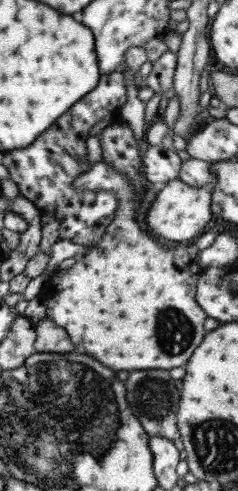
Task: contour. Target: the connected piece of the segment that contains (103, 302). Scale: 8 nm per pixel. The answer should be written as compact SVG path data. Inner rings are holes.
M102 158L79 175L73 185L78 189L88 190L92 186L99 190L112 191L119 203L100 243L90 247L90 251L87 250L80 261L76 258L70 269L63 270L58 277L52 297L44 301L45 317L68 333L74 351L84 353L114 371L180 367L182 363L186 363L192 349L200 343L204 335L202 321L207 317L194 301L197 279L202 271L197 262L198 250L194 242L166 249L140 230L134 220L134 211L130 209L135 205L135 187L126 176L109 166Z

